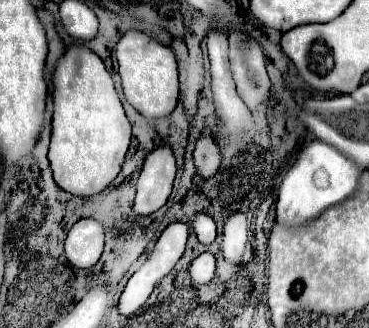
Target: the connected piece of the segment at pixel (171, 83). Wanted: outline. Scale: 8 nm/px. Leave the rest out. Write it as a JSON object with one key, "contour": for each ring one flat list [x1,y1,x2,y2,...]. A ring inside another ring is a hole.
{"contour":[[130,29,118,41,116,57,120,65,118,73,122,77,122,89,128,103,148,119,170,115,178,103,178,65,172,47,158,43,154,37,138,29]]}

